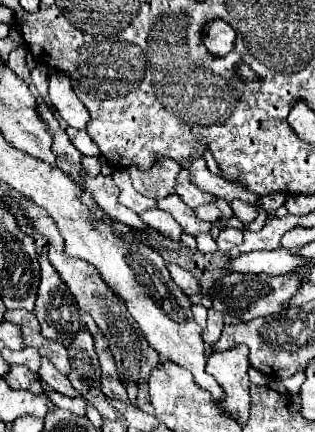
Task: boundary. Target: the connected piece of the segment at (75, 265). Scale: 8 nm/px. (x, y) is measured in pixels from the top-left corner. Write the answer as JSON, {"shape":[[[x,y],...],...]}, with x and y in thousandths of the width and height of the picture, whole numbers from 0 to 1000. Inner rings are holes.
{"shape":[[[63,454],[57,458],[63,481],[76,486],[76,495],[102,509],[102,523],[152,556],[159,579],[152,579],[152,597],[171,611],[171,620],[184,625],[184,634],[197,639],[197,648],[216,657],[229,685],[241,690],[241,704],[254,718],[279,722],[311,759],[330,769],[330,778],[349,792],[349,810],[362,819],[368,847],[375,847],[375,866],[387,875],[387,889],[400,894],[406,907],[406,931],[419,931],[438,944],[457,944],[476,935],[476,912],[470,912],[470,870],[489,856],[489,847],[508,847],[508,819],[495,819],[495,810],[463,792],[463,782],[451,778],[451,769],[438,764],[438,750],[425,745],[425,736],[413,731],[413,722],[400,718],[394,699],[375,699],[375,685],[356,671],[337,671],[337,653],[324,653],[324,639],[311,639],[311,625],[298,625],[298,616],[248,602],[248,597],[222,597],[203,583],[197,569],[197,546],[184,542],[184,528],[171,523],[165,505],[121,477],[108,477],[108,468],[95,468],[89,458]]]}

